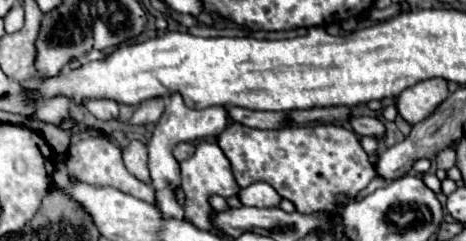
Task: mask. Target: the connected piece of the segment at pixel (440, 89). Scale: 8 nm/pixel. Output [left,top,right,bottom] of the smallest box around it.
[397,78,449,126]

